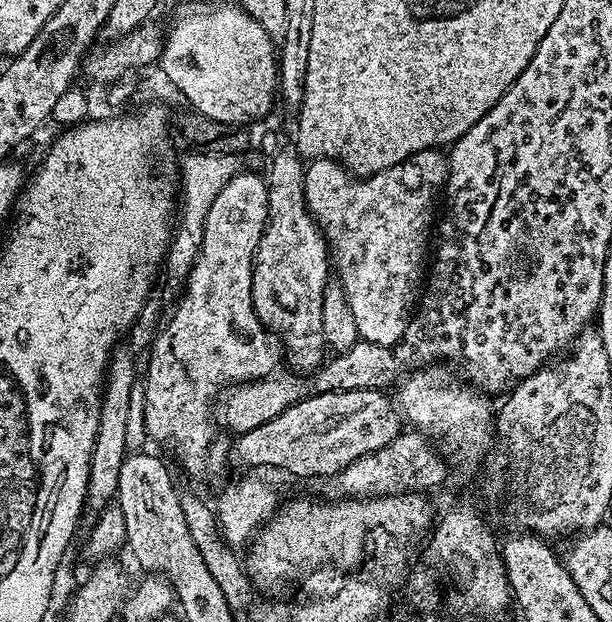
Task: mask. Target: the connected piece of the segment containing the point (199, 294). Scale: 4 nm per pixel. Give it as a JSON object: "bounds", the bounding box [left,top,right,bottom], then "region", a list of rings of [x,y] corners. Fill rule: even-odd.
{"bounds":[142,169,276,479],"region":[[[248,169],[241,170],[226,189],[214,197],[208,224],[204,227],[200,256],[196,258],[192,272],[188,274],[188,282],[182,288],[184,299],[177,301],[172,316],[157,333],[152,343],[148,372],[142,375],[147,438],[161,443],[184,466],[185,473],[196,479],[208,479],[230,463],[229,436],[214,418],[214,404],[218,396],[235,384],[253,383],[256,379],[265,378],[273,374],[275,368],[272,366],[276,359],[268,352],[269,332],[258,321],[252,304],[252,264],[256,262],[256,250],[267,220],[268,185],[265,176],[255,175]]]}

